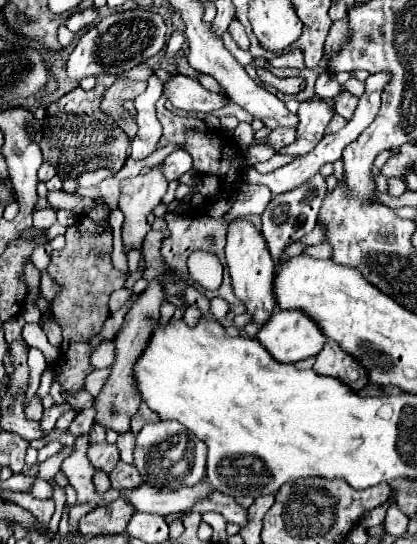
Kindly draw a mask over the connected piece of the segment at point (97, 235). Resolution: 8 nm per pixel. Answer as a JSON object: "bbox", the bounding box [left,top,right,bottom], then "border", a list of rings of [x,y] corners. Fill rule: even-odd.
{"bbox":[47,214,129,390],"border":[[[81,214],[75,224],[65,232],[67,246],[53,252],[47,274],[61,286],[59,294],[53,298],[53,314],[57,324],[63,328],[61,358],[55,362],[55,374],[65,390],[83,390],[83,380],[91,372],[89,356],[93,348],[87,344],[93,334],[97,334],[105,320],[109,318],[109,298],[113,290],[125,288],[129,272],[121,272],[111,262],[113,250],[113,228],[109,218],[93,222],[89,216]]]}

